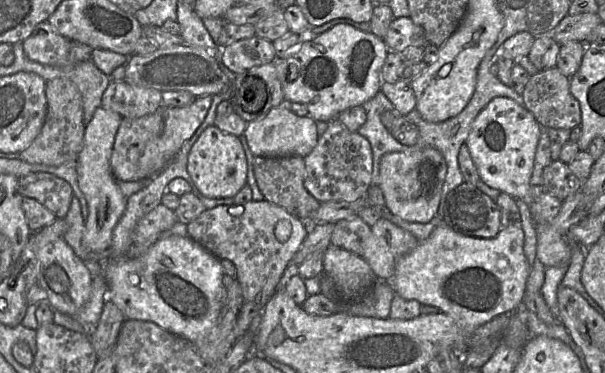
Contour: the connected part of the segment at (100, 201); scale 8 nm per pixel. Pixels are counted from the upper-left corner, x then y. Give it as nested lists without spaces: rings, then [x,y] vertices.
[[[98,107],[86,126],[83,146],[77,159],[78,185],[89,207],[83,243],[93,252],[106,252],[109,249],[113,230],[126,208],[127,198],[120,191],[110,165],[115,137],[122,118],[114,111]]]

